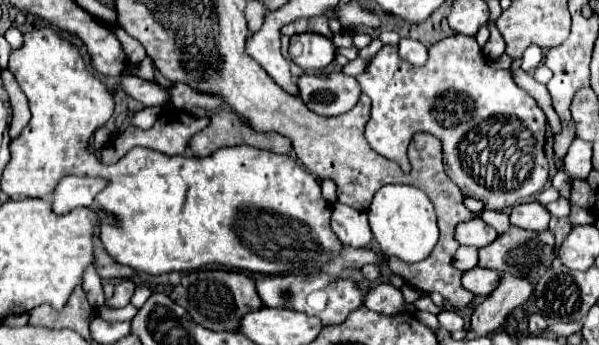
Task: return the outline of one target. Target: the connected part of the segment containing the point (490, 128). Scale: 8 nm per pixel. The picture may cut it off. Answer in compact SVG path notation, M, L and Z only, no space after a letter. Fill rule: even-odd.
M452 34L430 46L428 54L430 58L426 66L416 68L398 56L398 46L384 46L372 58L366 72L356 76L362 94L372 100L372 116L364 132L370 148L400 164L412 136L416 132L428 132L442 142L442 158L448 178L464 196L484 202L484 208L504 210L520 200L536 196L548 182L548 162L544 156L546 116L536 100L512 80L510 70L494 70L486 66L486 58L474 36Z

